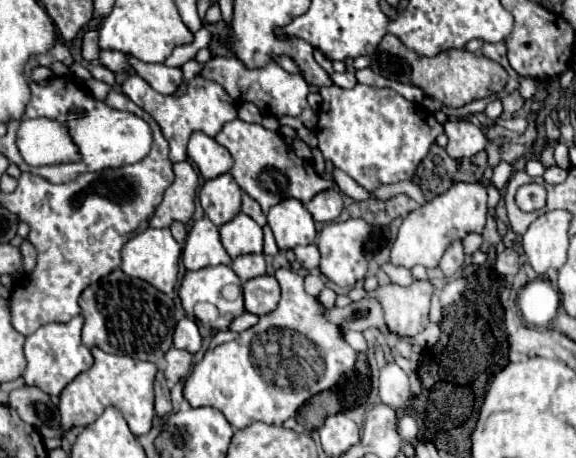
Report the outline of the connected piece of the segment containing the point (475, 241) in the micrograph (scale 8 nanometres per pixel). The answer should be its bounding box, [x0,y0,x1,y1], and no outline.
[463,232,483,256]

